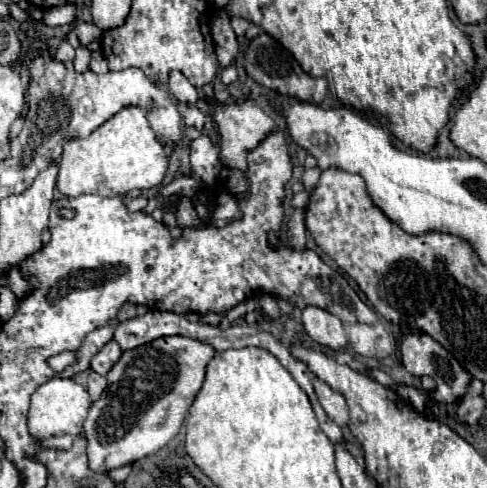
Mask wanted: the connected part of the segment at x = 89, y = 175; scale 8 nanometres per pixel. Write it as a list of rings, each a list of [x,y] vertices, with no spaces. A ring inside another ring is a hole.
[[[126,106],[100,128],[96,128],[88,138],[72,138],[64,144],[56,188],[64,196],[114,196],[126,194],[134,188],[148,190],[160,186],[166,170],[166,146],[156,140],[144,110],[138,106]]]

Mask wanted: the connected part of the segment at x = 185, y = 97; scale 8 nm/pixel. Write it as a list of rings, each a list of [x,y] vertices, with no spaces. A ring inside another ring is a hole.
[[[172,70],[170,72],[170,76],[168,76],[168,90],[182,104],[194,104],[200,98],[200,92],[178,70]]]

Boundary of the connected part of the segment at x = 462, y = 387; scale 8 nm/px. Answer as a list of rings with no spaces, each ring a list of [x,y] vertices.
[[[424,332],[418,334],[408,334],[400,338],[400,354],[402,354],[402,364],[406,366],[406,370],[414,376],[432,376],[438,384],[438,388],[432,392],[432,398],[436,402],[442,404],[454,404],[454,400],[462,398],[466,392],[466,386],[470,382],[470,374],[454,360],[454,356],[450,356],[450,352],[446,352],[446,348],[442,348],[434,338],[426,336]]]

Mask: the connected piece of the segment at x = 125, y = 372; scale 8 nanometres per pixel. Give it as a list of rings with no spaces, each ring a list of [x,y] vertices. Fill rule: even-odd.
[[[162,336],[152,340],[150,344],[126,350],[120,360],[108,372],[108,388],[102,392],[100,400],[92,402],[88,418],[84,422],[84,436],[86,436],[86,452],[88,452],[88,466],[94,472],[108,472],[112,468],[120,468],[132,464],[144,456],[158,452],[166,446],[182,428],[186,412],[194,402],[198,390],[204,382],[206,364],[214,358],[216,350],[208,344],[202,344],[194,338],[184,336]]]

